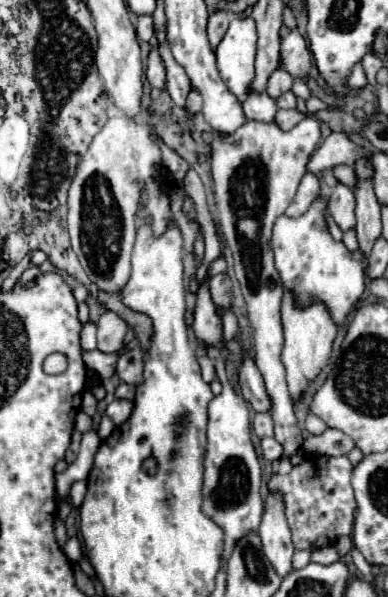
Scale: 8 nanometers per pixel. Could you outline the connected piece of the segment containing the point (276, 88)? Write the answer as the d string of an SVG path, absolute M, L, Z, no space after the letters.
M275 70L275 72L271 74L271 78L269 78L267 94L275 100L275 98L279 98L279 94L289 92L289 90L291 90L291 86L293 86L291 76L289 76L287 72L283 72L283 70Z

